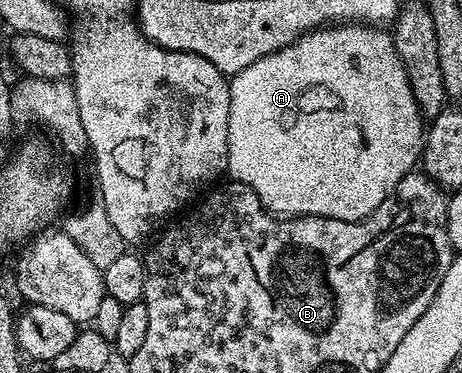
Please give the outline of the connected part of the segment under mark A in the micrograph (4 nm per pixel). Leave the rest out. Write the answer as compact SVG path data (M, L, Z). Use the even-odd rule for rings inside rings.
M337 23L332 27L313 29L310 33L303 34L295 43L269 55L263 55L263 59L251 63L251 67L232 74L229 81L229 98L231 99L229 145L237 145L237 153L241 153L241 169L245 169L245 149L253 149L253 141L257 141L257 153L261 153L261 149L269 145L269 157L273 157L273 141L277 141L277 145L285 145L285 149L289 149L289 145L309 145L309 149L313 149L313 169L317 169L317 157L321 157L321 183L329 183L331 207L333 207L331 215L335 215L335 219L362 221L364 217L371 215L371 211L375 211L379 203L387 199L395 183L399 183L403 175L414 172L421 156L423 148L421 109L417 106L417 100L411 91L407 71L395 51L392 36L381 27L370 27L364 23Z

